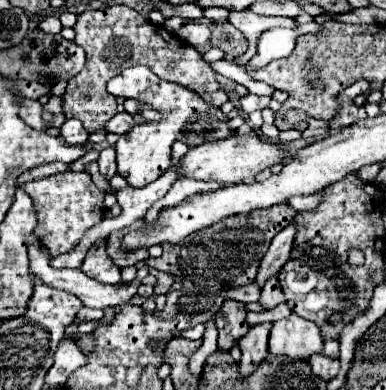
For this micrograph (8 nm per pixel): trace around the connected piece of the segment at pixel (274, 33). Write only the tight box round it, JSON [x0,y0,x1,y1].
[250,21,320,68]

